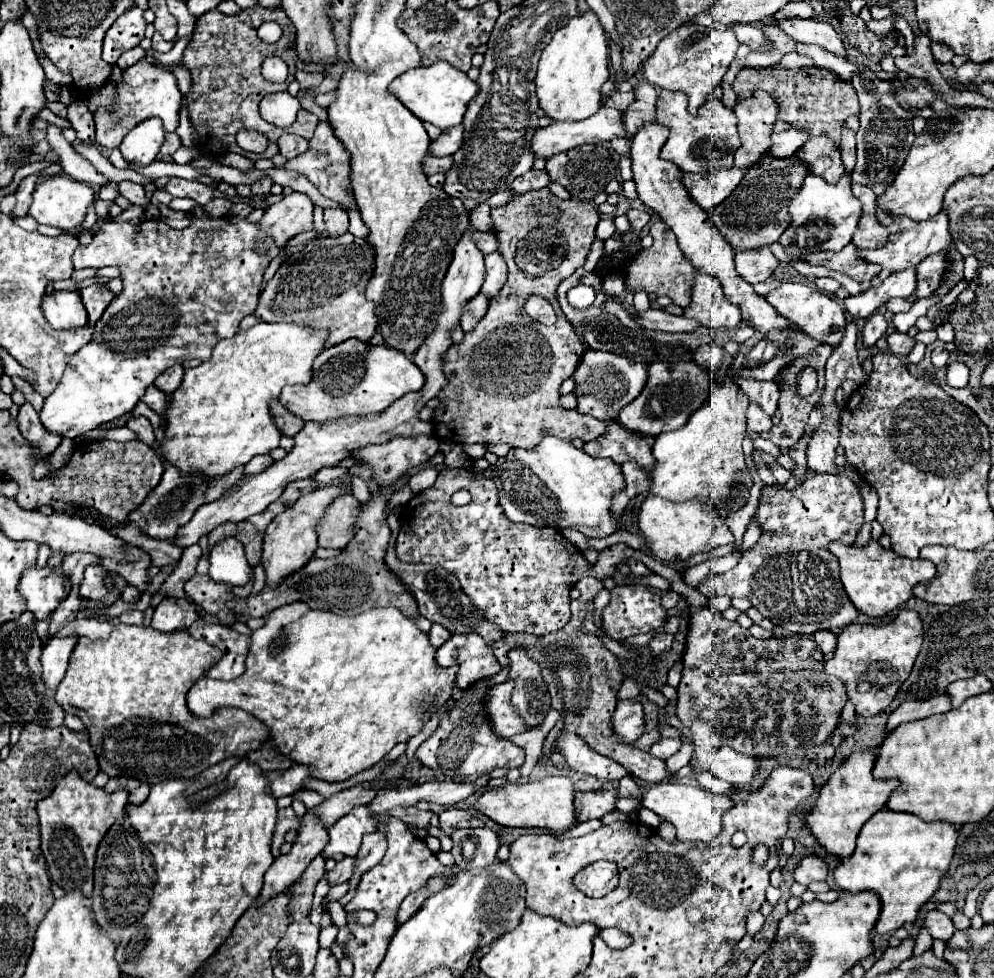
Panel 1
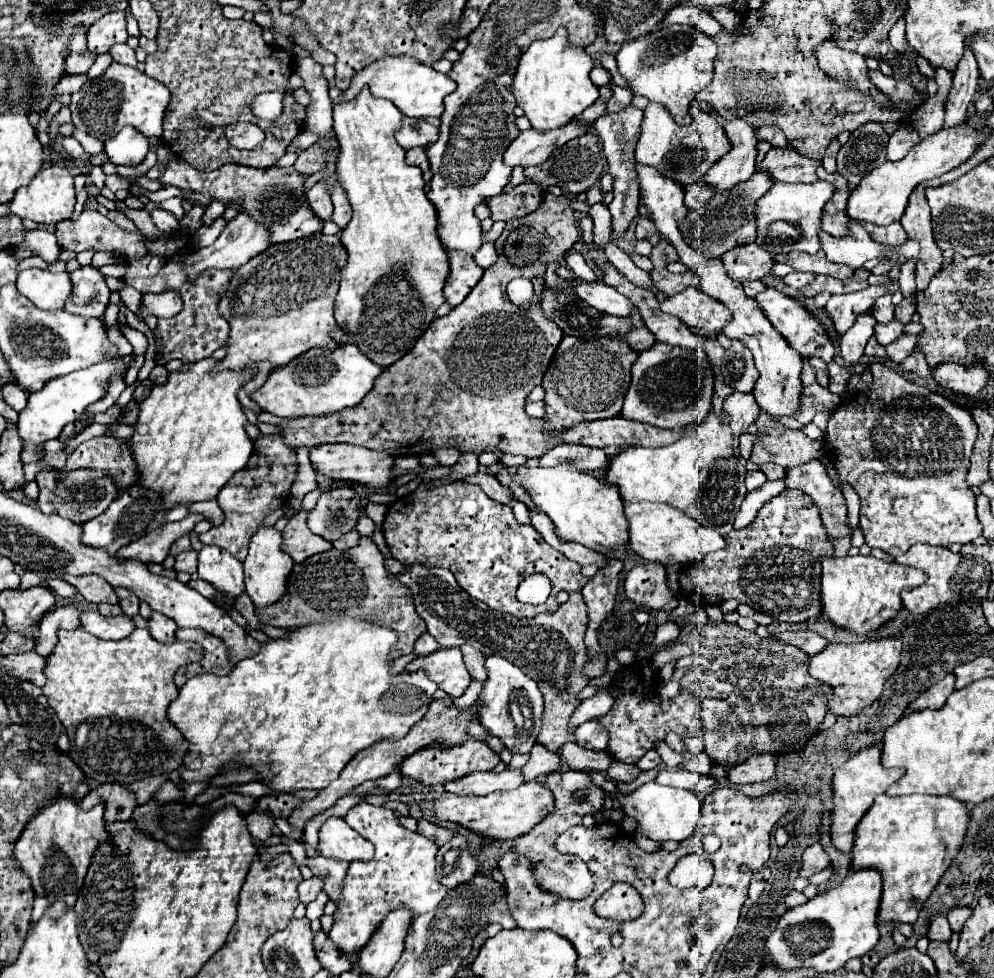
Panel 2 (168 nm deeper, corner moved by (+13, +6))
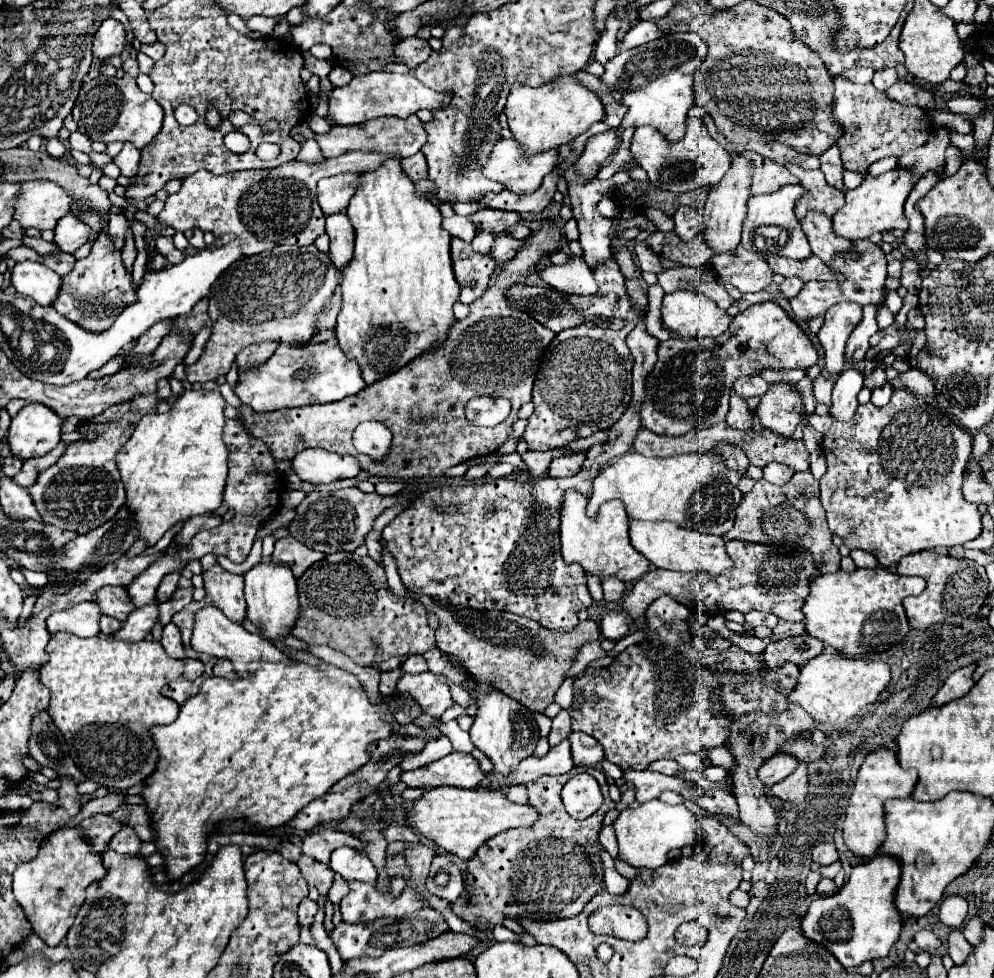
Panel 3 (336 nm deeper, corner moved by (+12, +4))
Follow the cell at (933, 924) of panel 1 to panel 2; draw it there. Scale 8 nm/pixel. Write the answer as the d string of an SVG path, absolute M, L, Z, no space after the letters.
M935 915L931 919L931 927L929 927L929 941L949 941L953 935L951 927L949 927L949 921L945 915Z

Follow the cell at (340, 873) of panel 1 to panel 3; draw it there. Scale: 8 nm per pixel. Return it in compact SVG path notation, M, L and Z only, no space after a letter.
M304 899L300 905L298 905L298 921L300 921L300 925L306 925L306 927L310 927L310 923L312 923L312 917L314 917L314 913L318 911L318 905L316 905L316 901L312 901L312 899Z

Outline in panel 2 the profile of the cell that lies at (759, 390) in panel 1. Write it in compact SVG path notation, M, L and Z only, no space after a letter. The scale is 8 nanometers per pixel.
M733 391L725 399L723 409L731 415L729 427L733 431L733 437L743 435L761 413L759 405L755 403L755 397L751 393L739 393L739 391Z

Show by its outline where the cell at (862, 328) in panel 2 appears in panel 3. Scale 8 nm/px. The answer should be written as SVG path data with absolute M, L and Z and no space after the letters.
M846 367L842 373L836 377L836 385L832 391L832 407L830 415L838 421L850 421L852 415L856 413L858 401L856 395L862 389L862 379L864 375L856 367Z

